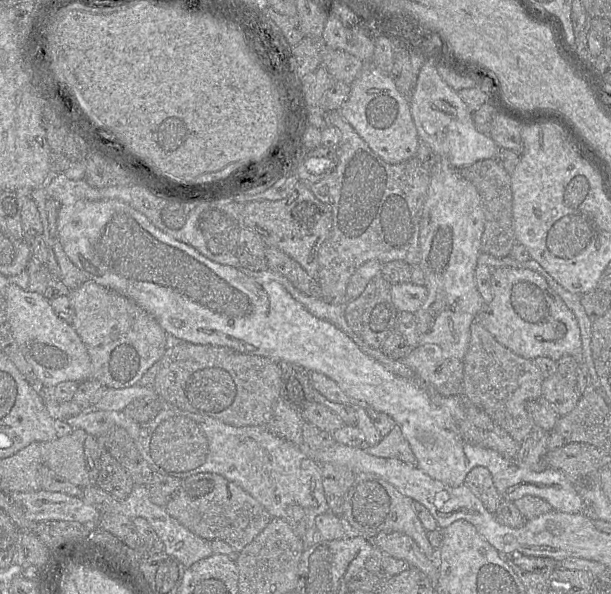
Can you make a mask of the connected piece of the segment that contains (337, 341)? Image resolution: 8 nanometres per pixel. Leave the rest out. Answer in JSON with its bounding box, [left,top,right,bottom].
[57,199,585,512]

